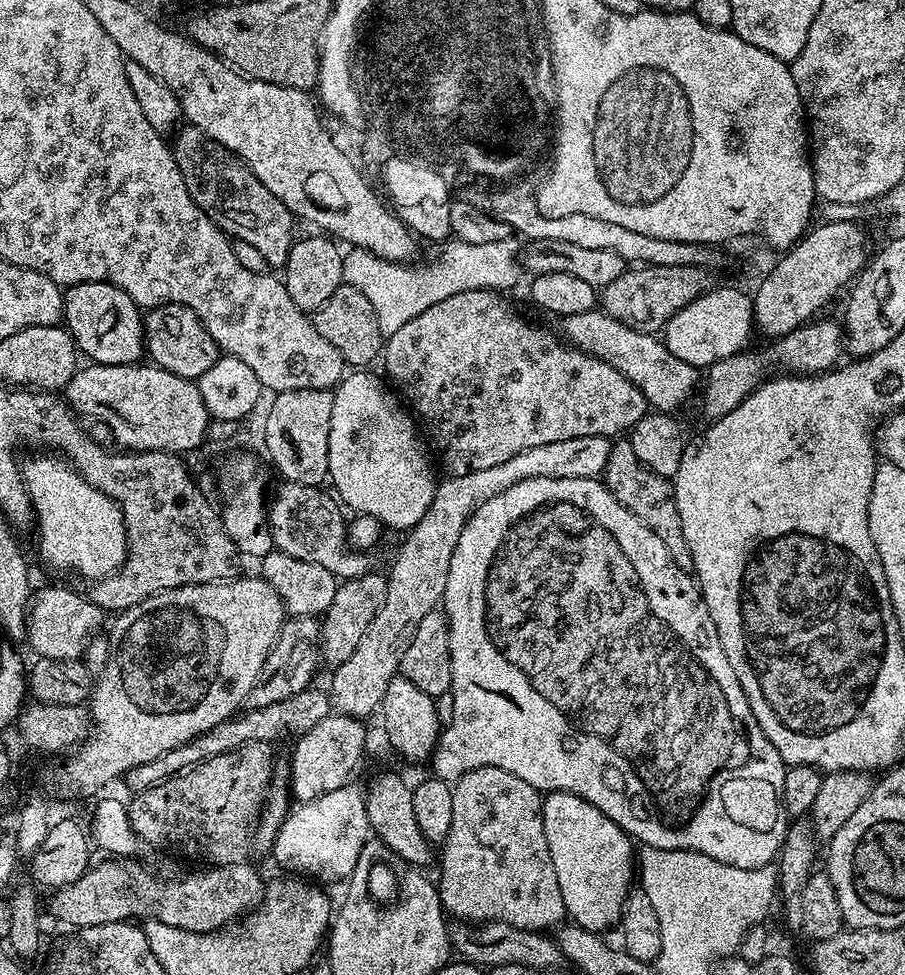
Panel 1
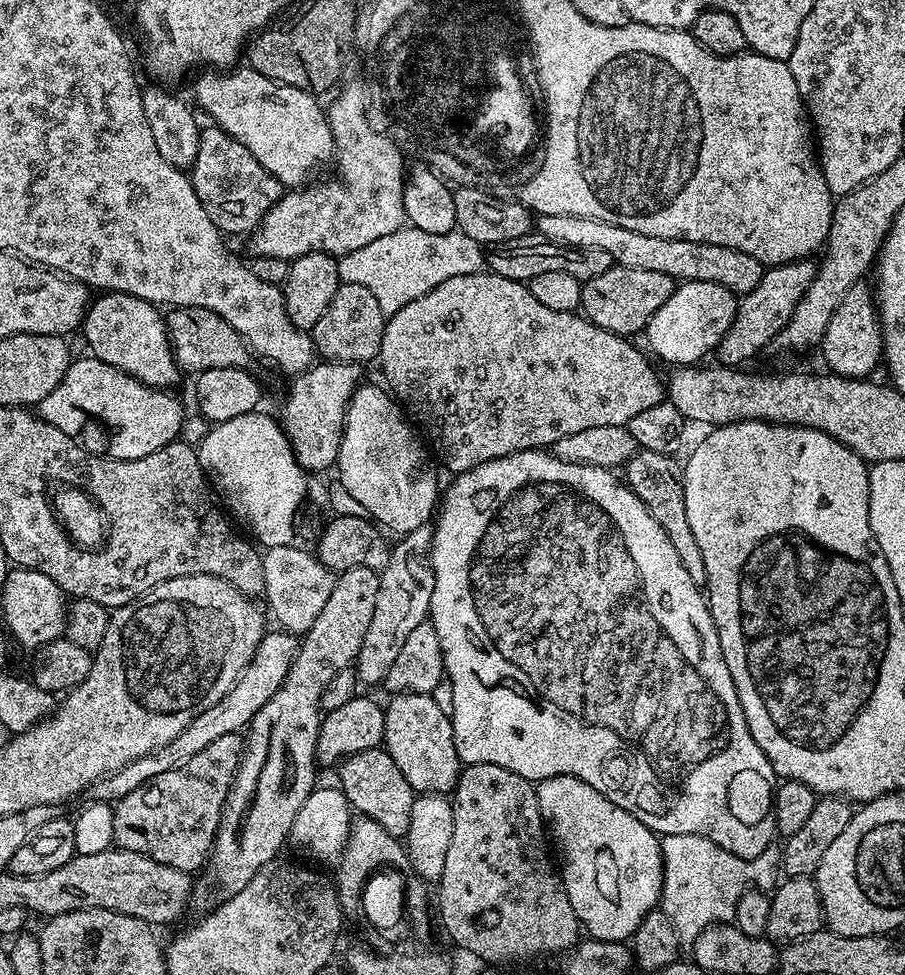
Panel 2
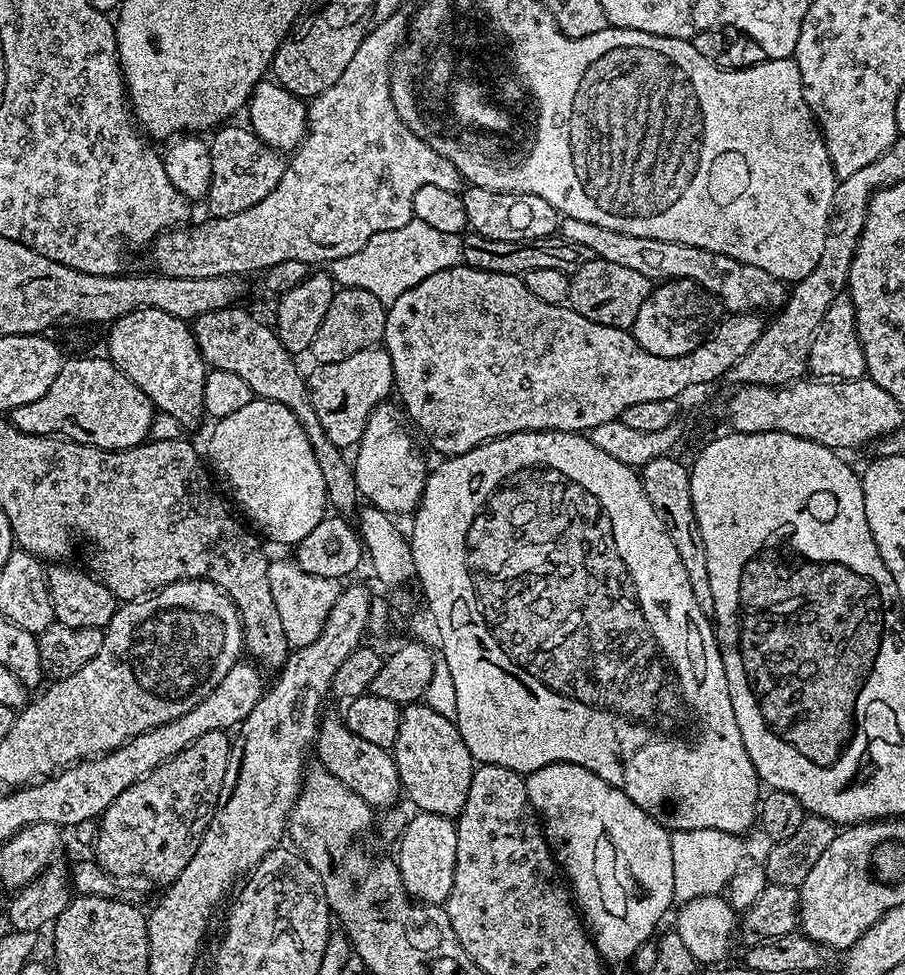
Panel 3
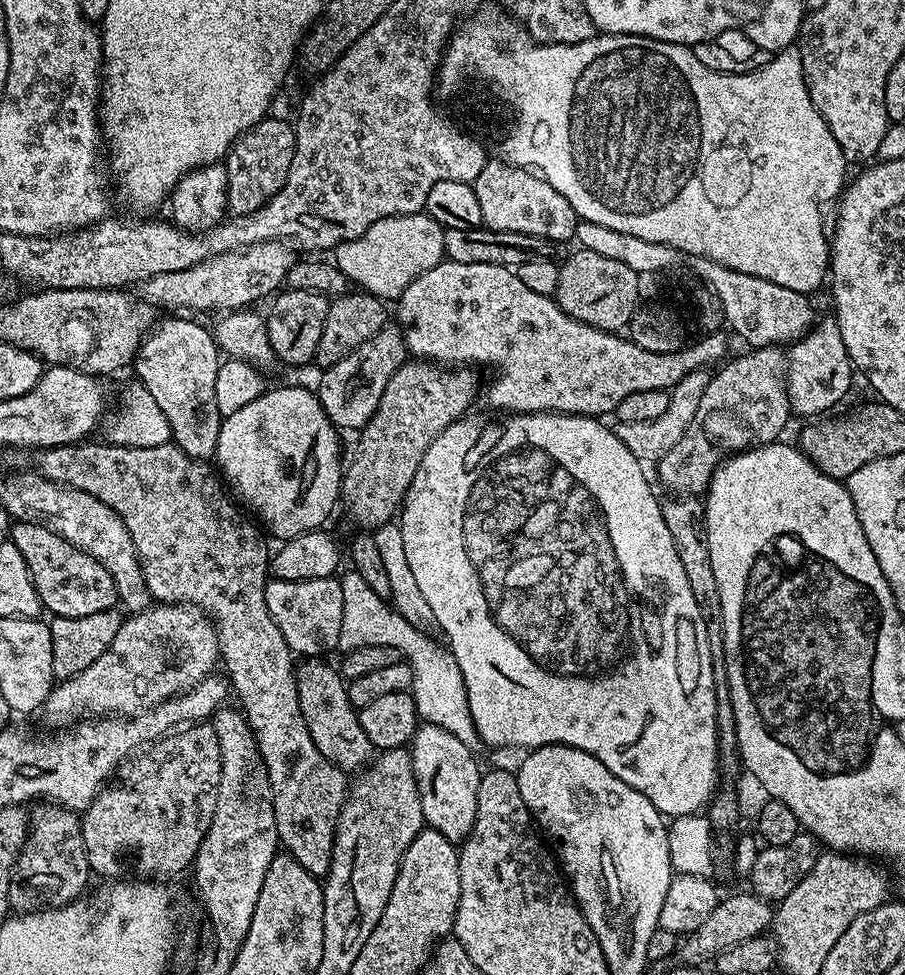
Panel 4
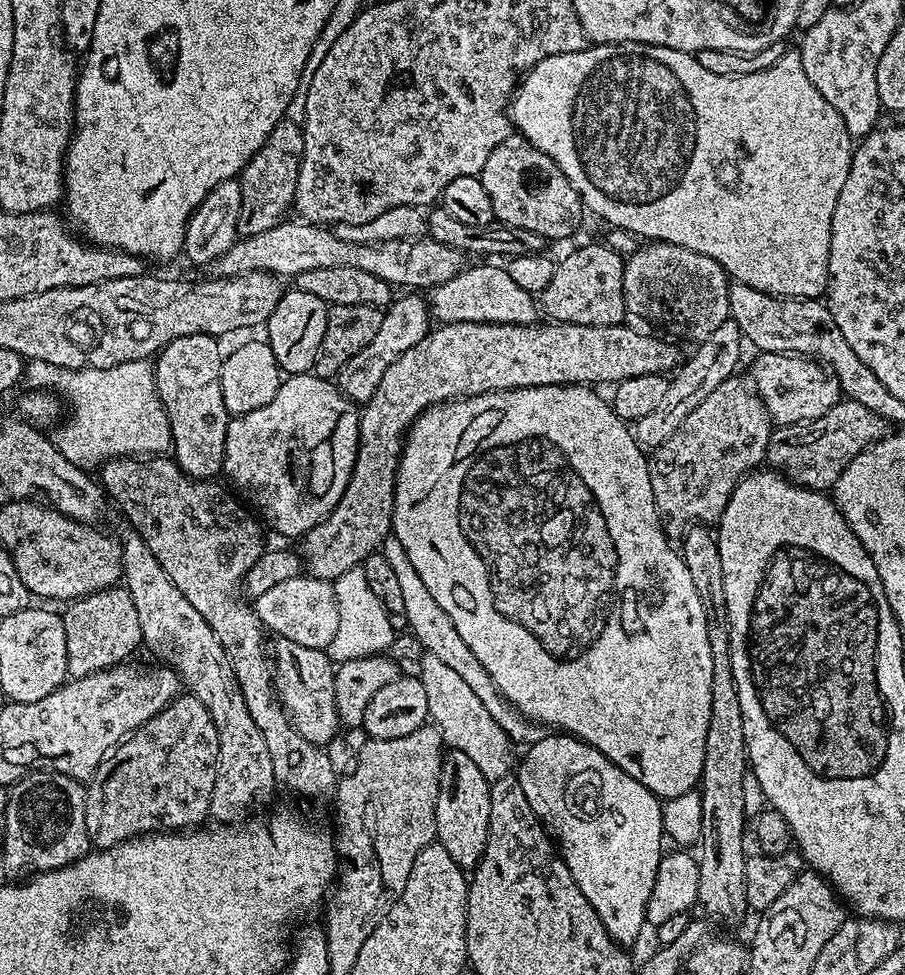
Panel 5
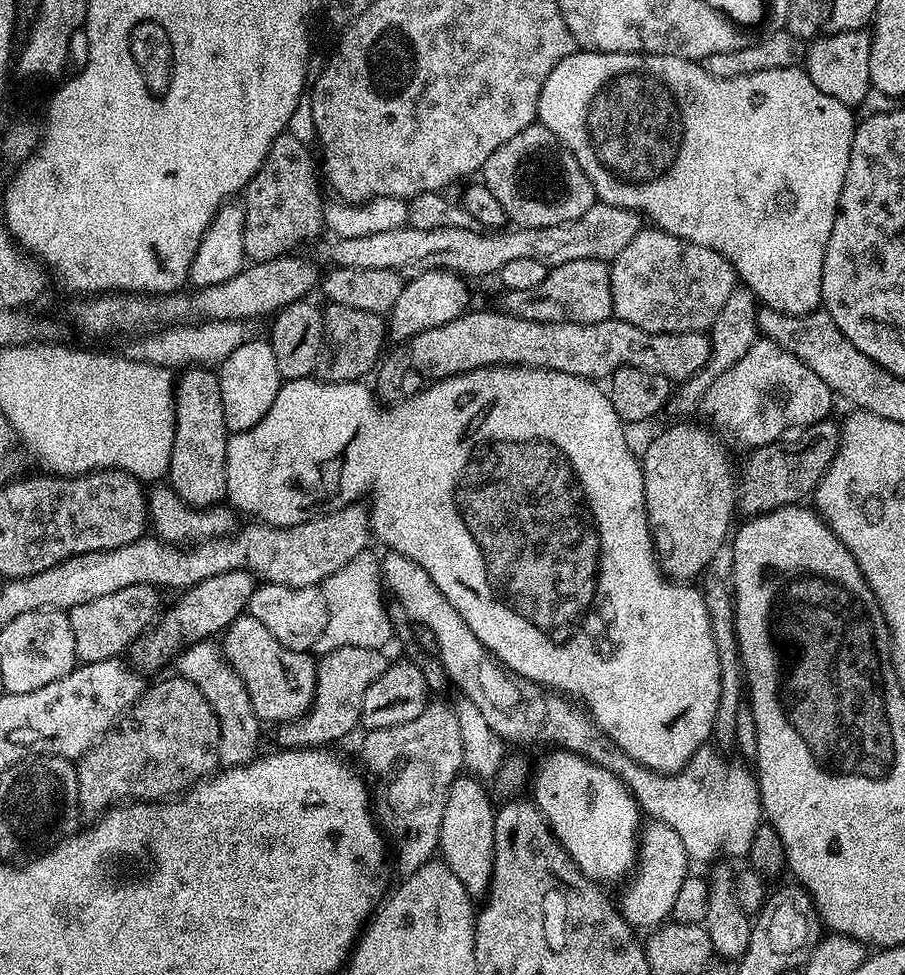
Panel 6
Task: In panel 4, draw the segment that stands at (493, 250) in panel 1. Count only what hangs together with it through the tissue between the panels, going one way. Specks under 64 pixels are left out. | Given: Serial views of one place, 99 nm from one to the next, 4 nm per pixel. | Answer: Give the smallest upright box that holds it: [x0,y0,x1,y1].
[334,211,444,302]

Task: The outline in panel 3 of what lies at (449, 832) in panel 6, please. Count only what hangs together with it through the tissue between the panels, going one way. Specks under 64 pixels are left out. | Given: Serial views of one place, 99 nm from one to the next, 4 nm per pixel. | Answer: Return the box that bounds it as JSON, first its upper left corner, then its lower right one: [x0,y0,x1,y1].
[390,703,474,817]

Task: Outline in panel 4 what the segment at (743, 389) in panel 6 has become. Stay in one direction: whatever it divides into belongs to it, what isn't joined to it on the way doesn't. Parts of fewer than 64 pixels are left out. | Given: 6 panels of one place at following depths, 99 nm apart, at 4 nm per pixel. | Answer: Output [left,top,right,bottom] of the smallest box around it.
[786,318,854,418]

